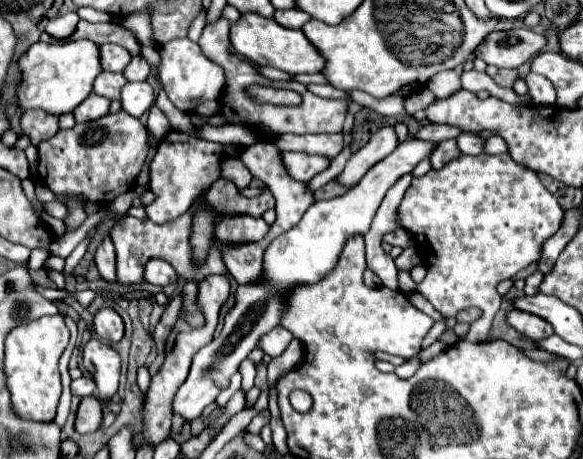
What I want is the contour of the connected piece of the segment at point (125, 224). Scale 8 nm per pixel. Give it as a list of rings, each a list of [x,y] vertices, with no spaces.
[[[192,211],[184,213],[182,217],[178,217],[176,221],[168,221],[164,225],[156,225],[152,223],[150,219],[148,221],[140,221],[140,219],[134,219],[130,215],[122,217],[112,229],[110,229],[110,237],[114,241],[114,247],[116,247],[116,261],[118,261],[118,281],[120,283],[140,283],[142,281],[142,273],[144,273],[144,263],[152,257],[160,257],[164,261],[168,261],[176,271],[178,275],[190,279],[190,281],[202,281],[204,277],[208,275],[224,275],[226,273],[226,267],[220,259],[220,251],[212,245],[210,247],[210,253],[208,253],[208,259],[206,263],[196,269],[192,265],[192,253],[190,253],[190,225],[192,225]]]

